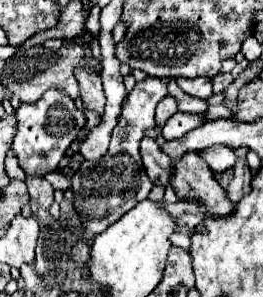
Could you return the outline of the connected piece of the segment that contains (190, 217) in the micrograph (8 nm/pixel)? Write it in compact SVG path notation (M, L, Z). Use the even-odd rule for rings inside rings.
M179 200L173 208L177 212L177 232L171 236L171 244L189 250L191 234L205 232L205 206L199 200Z

